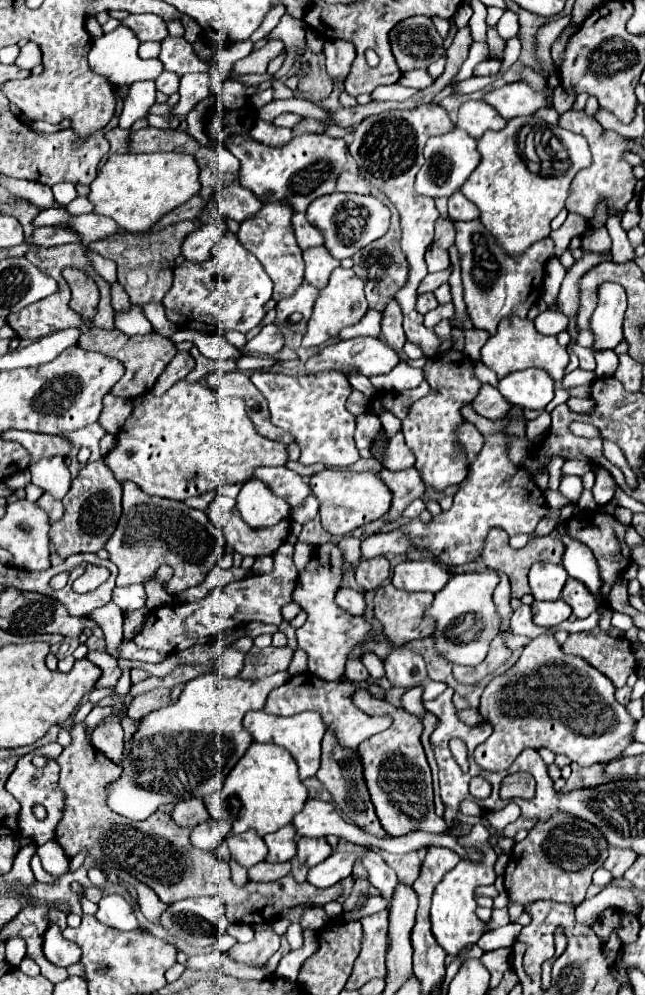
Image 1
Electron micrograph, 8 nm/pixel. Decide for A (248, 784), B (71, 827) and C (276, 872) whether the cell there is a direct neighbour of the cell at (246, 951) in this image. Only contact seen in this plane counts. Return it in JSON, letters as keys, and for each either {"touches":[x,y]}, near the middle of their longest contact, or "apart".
{"A":"apart","B":{"touches":[262,922]},"C":"apart"}

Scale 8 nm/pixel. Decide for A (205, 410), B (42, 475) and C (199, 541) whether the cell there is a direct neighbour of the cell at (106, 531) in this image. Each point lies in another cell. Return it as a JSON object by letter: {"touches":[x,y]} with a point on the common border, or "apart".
{"A":{"touches":[111,470]},"B":{"touches":[68,489]},"C":{"touches":[120,515]}}

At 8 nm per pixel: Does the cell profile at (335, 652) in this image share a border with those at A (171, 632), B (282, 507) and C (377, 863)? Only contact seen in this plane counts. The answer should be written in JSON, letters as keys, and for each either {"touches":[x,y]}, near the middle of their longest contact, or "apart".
{"A":{"touches":[295,586]},"B":"apart","C":"apart"}

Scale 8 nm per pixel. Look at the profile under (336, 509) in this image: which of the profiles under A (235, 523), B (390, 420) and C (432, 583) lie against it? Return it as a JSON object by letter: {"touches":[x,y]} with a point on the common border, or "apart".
{"A":"apart","B":"apart","C":"apart"}

